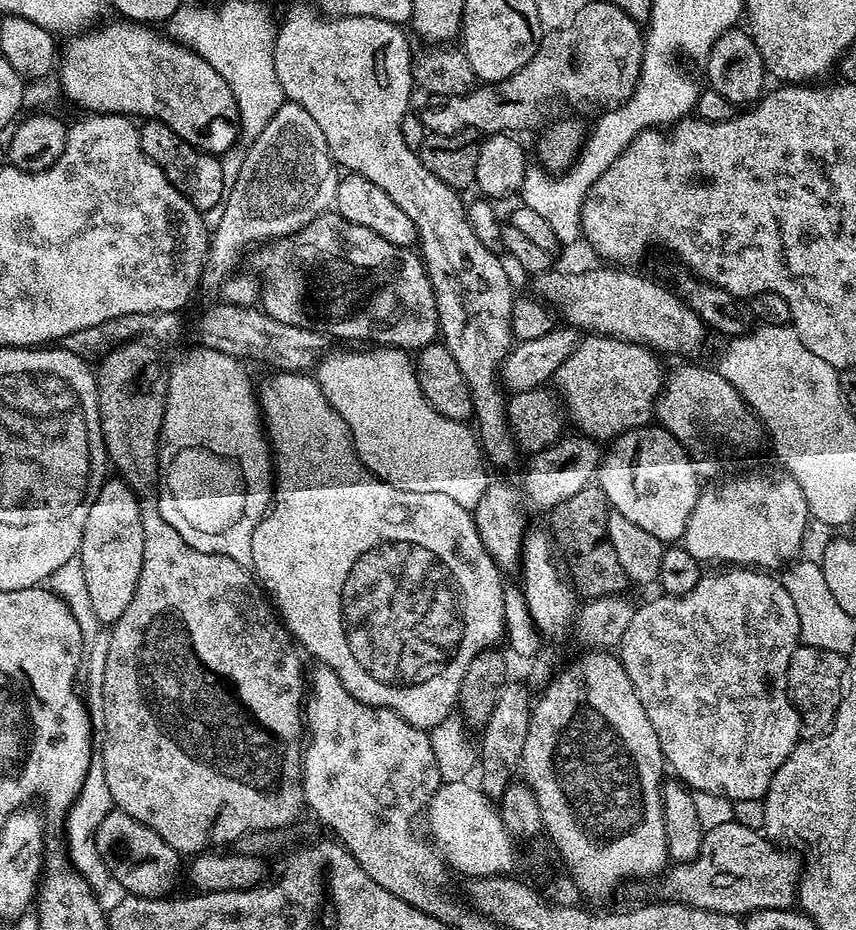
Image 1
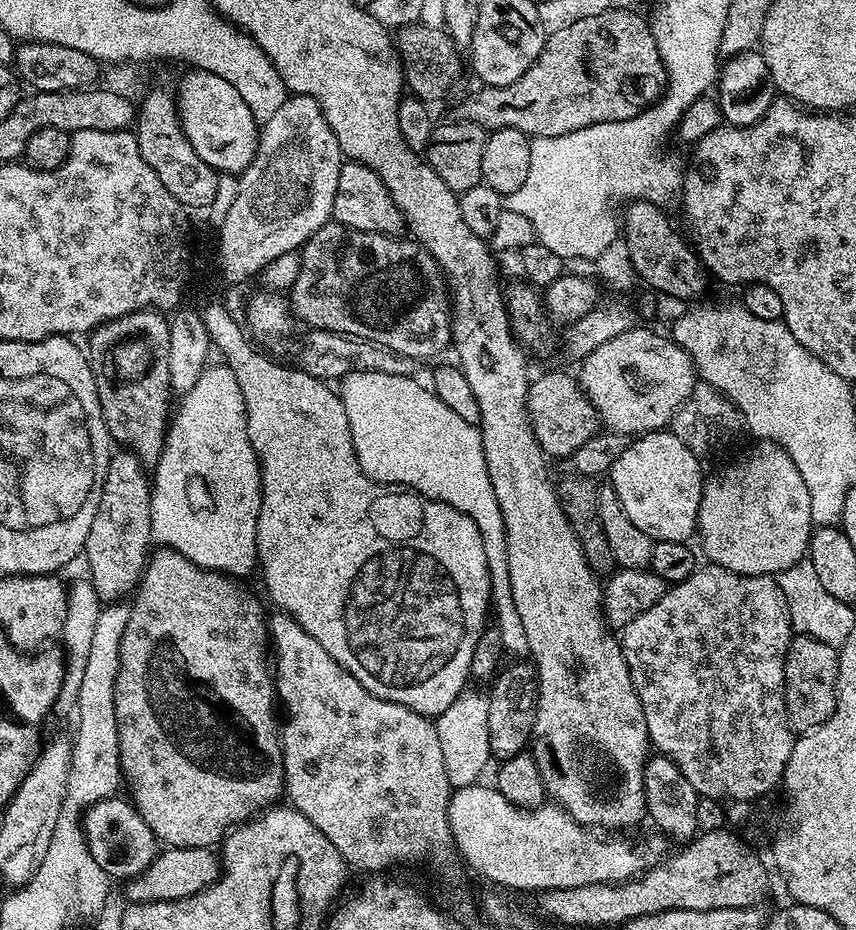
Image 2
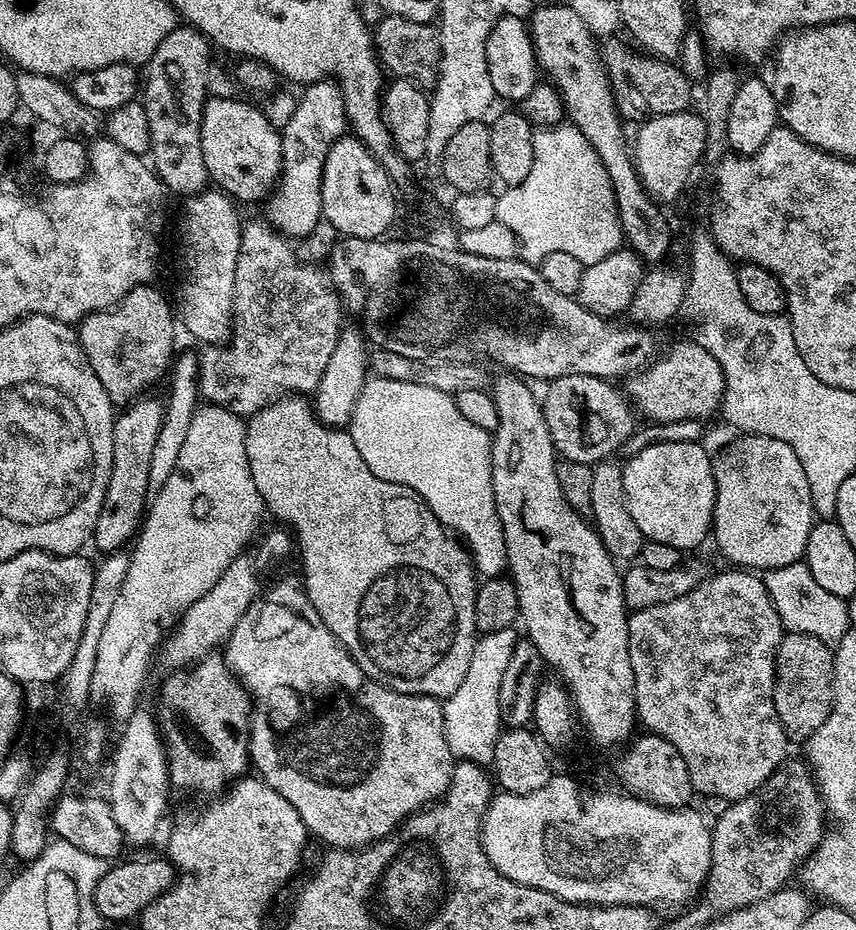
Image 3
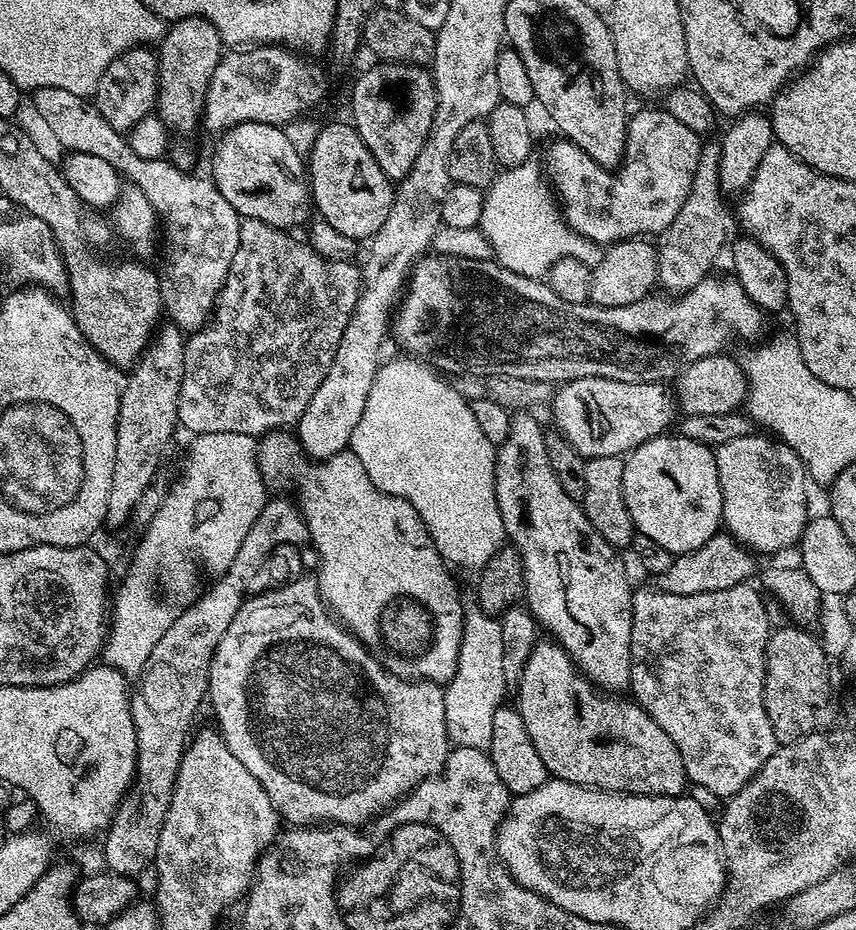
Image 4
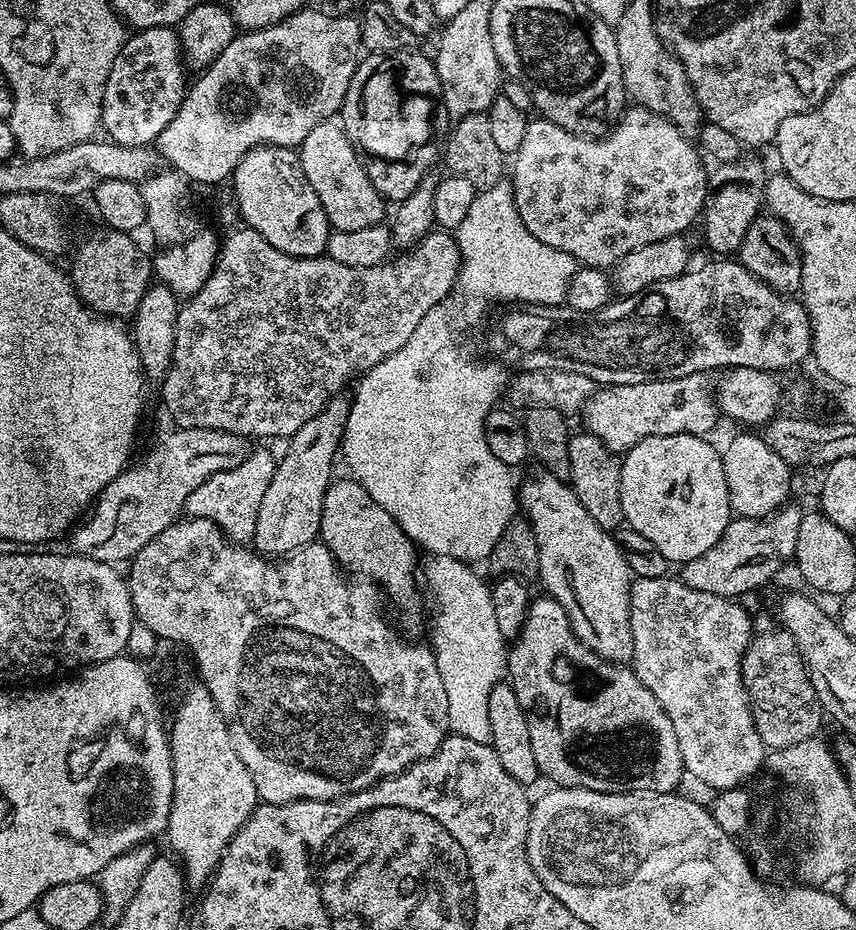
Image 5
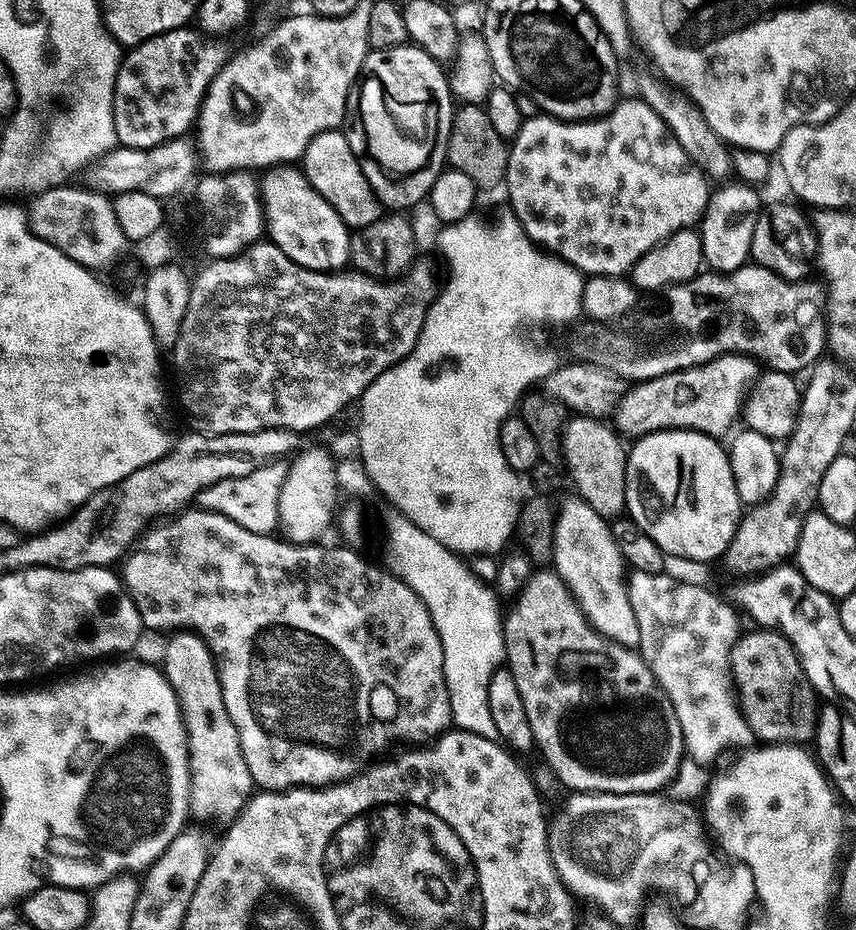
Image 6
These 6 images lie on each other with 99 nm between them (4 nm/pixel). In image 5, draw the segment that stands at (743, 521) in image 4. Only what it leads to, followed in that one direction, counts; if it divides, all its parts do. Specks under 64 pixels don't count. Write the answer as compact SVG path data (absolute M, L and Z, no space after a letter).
M756 434L734 437L725 448L722 448L722 459L732 511L736 516L760 520L789 503L793 469Z

